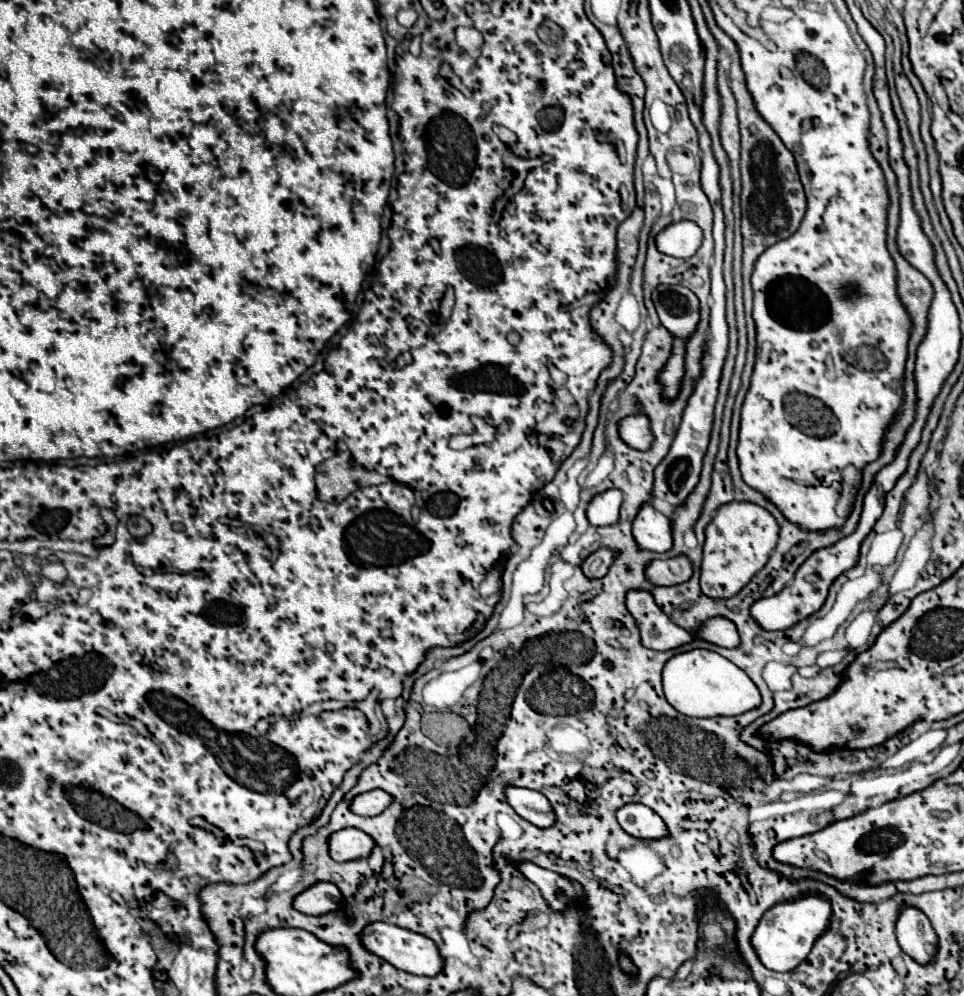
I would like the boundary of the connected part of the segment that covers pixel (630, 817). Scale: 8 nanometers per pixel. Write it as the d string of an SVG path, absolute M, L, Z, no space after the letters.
M626 804L618 810L618 822L622 830L634 838L642 840L660 840L664 834L668 834L668 828L664 826L664 820L642 804Z

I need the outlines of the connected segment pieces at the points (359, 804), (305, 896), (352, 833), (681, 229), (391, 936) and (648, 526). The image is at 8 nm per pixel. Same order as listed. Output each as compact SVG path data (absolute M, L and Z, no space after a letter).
M370 790L366 794L360 794L352 802L352 812L360 816L374 816L382 814L392 804L392 796L384 790Z
M318 882L312 888L308 888L296 896L294 908L304 914L310 914L310 916L320 916L320 914L344 910L344 898L336 884Z
M344 828L336 834L332 834L330 856L336 862L360 860L360 858L368 858L368 854L372 854L372 846L376 846L376 842L372 842L372 836L368 836L366 832L356 830L356 828Z
M678 222L668 226L656 238L658 250L675 258L688 259L700 248L700 228L694 222Z
M374 922L374 924L366 926L362 932L362 944L376 956L390 962L392 966L396 966L404 972L416 974L416 976L436 976L444 968L444 958L434 940L430 940L424 934L418 934L418 932L412 932L412 930L394 926L394 924Z
M644 508L638 512L632 524L634 538L640 548L652 552L668 552L672 548L672 526L668 526L668 516Z

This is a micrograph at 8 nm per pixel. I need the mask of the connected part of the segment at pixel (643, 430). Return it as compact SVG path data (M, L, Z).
M646 416L624 418L620 422L620 436L628 446L636 450L648 450L648 418Z

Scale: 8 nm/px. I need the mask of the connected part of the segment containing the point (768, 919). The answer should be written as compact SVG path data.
M802 894L800 898L792 900L792 902L778 902L776 906L772 906L760 920L754 936L752 936L752 944L760 956L760 960L764 962L766 968L776 968L778 972L788 972L794 970L812 950L814 942L824 934L824 930L828 930L828 922L832 920L832 904L828 902L828 898L820 896L820 894Z

